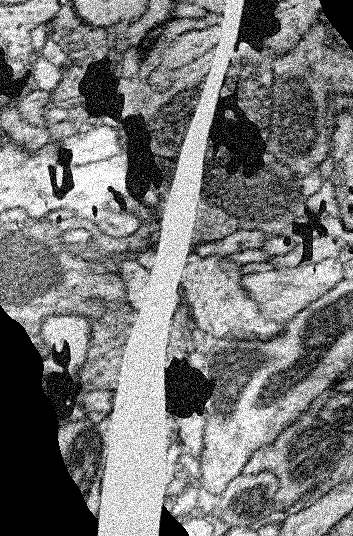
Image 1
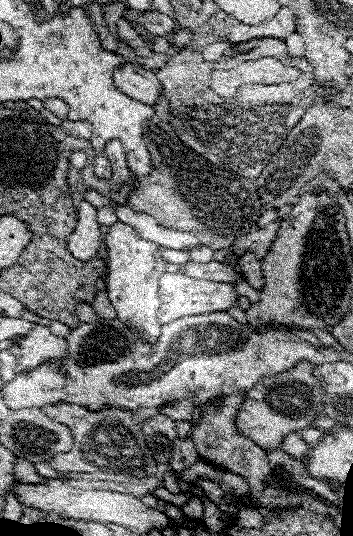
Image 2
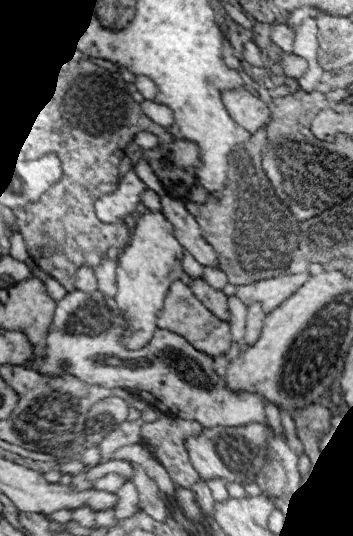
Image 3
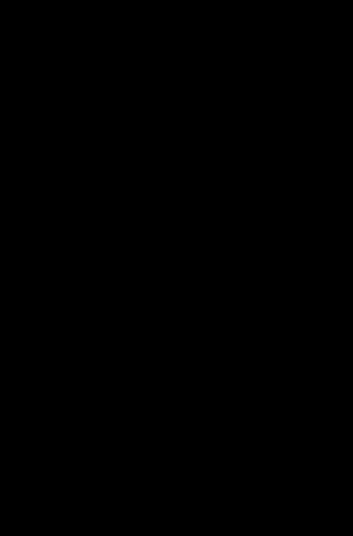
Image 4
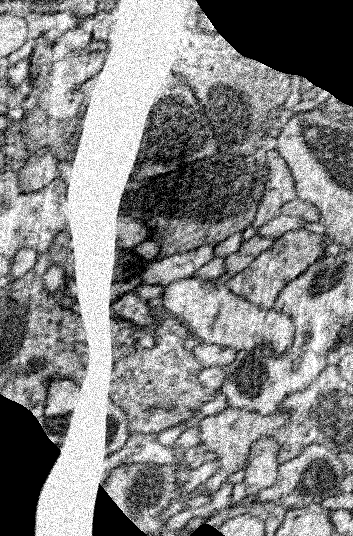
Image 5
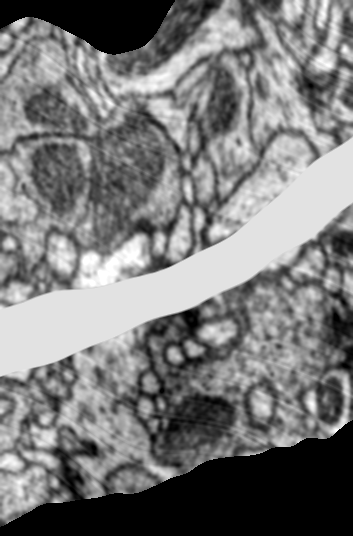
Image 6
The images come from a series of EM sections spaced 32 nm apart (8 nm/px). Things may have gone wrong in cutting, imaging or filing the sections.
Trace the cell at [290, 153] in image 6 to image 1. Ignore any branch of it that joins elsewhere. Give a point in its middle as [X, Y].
[208, 287]

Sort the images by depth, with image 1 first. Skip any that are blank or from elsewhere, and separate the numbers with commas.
1, 2, 3, 5, 6

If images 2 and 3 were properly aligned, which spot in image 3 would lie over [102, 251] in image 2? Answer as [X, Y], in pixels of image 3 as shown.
[129, 223]

